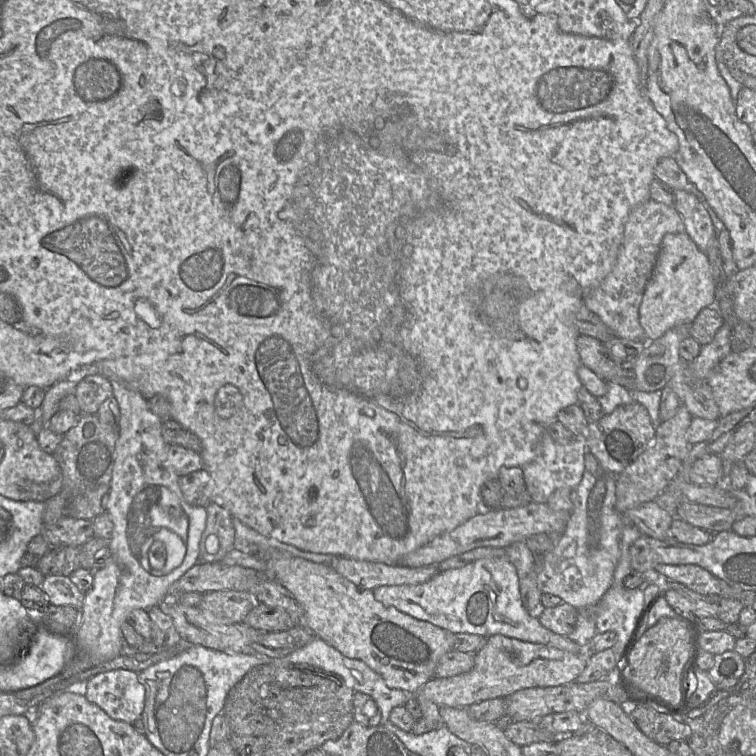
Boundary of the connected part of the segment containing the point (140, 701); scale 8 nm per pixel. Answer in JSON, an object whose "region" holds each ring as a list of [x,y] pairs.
{"region":[[[135,671],[100,672],[86,681],[84,695],[114,720],[134,725],[143,712],[145,688]]]}

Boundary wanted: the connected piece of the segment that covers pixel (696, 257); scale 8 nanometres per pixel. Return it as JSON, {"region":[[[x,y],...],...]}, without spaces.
{"region":[[[686,232],[666,234],[639,307],[639,323],[645,332],[646,341],[654,341],[677,326],[691,324],[703,308],[714,304],[715,287],[706,253],[698,248]]]}

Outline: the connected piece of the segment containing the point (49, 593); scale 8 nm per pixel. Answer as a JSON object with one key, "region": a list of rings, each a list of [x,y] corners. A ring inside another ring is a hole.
{"region":[[[45,576],[40,587],[50,604],[71,605],[77,609],[82,609],[85,593],[78,589],[69,576]]]}

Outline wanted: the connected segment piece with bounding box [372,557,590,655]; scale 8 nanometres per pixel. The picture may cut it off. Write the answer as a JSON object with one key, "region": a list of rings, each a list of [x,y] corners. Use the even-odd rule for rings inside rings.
{"region":[[[507,557],[483,558],[460,568],[440,571],[430,580],[417,585],[382,585],[373,589],[374,598],[385,606],[393,606],[399,611],[418,620],[429,622],[451,633],[468,633],[488,638],[503,635],[525,642],[555,647],[576,655],[590,653],[567,636],[556,634],[543,627],[538,618],[533,617],[523,607],[520,597],[520,579],[516,568]]]}

